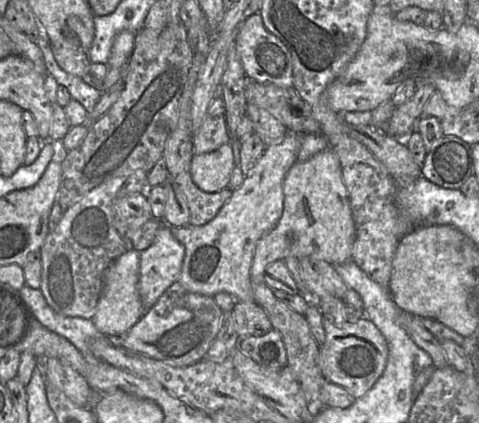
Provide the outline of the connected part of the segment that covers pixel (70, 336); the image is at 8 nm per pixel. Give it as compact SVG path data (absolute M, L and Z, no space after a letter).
M26 283L20 290L21 297L31 309L35 317L47 329L68 339L89 363L97 363L90 349L90 341L101 333L92 319L68 317L55 312L47 303L39 288L31 288Z

